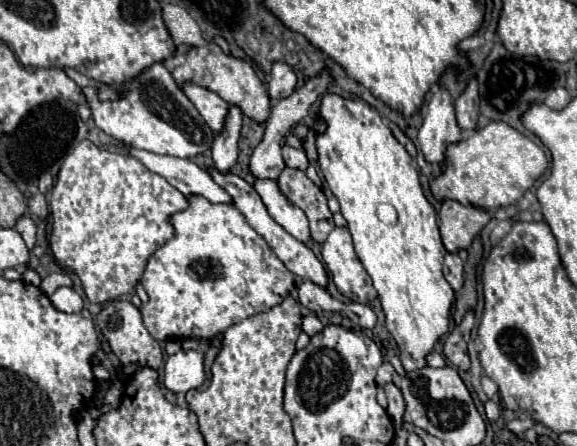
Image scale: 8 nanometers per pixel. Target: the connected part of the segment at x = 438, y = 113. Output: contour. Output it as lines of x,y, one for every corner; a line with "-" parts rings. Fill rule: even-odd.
440,88
432,94
424,124
418,130
420,150
426,158
426,162
444,166
446,148
460,140
462,140
462,134
456,124
452,98
444,88

